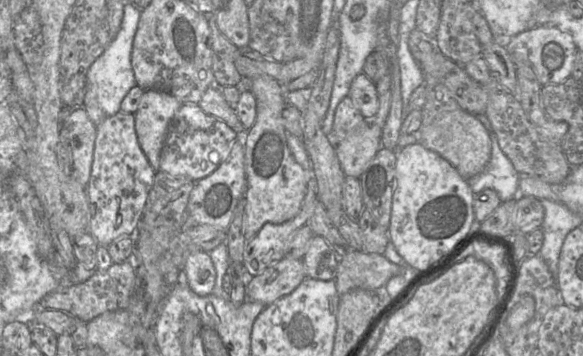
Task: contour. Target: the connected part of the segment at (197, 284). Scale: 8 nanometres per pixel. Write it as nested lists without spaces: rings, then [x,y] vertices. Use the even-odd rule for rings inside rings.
[[[204,251],[191,253],[184,261],[182,278],[195,294],[210,295],[215,284],[216,271],[209,253]]]

